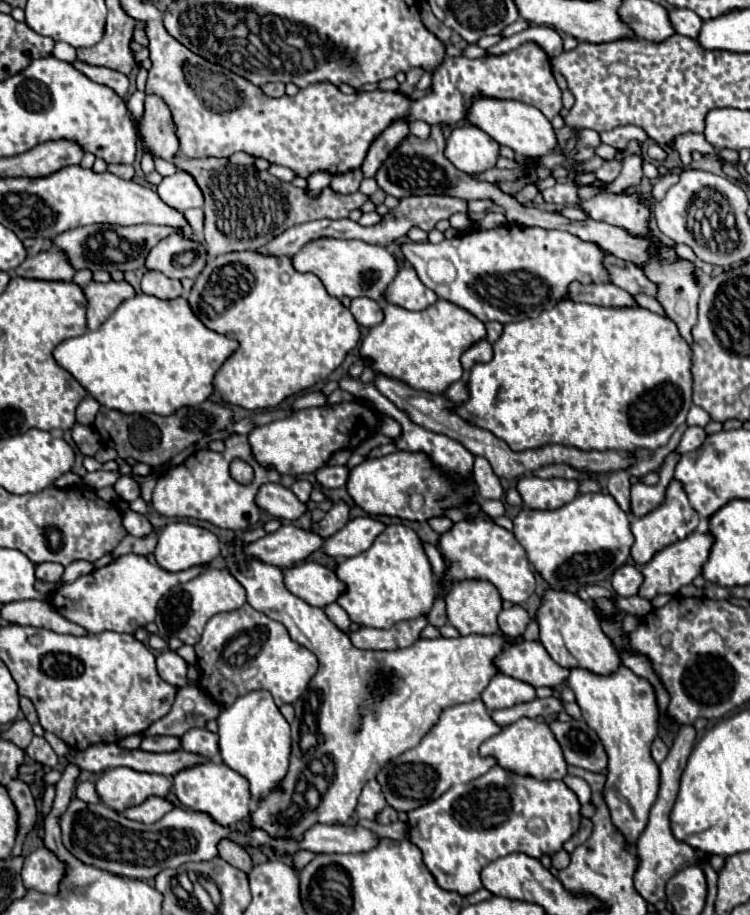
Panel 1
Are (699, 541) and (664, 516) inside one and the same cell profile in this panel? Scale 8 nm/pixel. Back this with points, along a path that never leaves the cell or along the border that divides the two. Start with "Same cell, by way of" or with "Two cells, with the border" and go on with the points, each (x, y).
Two cells, with the border (640, 568), (650, 562), (656, 552), (660, 552), (660, 550), (663, 550), (670, 544), (674, 544), (674, 542), (684, 540), (686, 536), (700, 529)

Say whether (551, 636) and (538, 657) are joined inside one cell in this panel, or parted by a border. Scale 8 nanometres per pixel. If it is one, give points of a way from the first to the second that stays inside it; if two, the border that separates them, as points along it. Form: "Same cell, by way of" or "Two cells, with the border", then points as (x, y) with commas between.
Two cells, with the border (540, 641), (552, 657), (552, 660), (570, 670)

